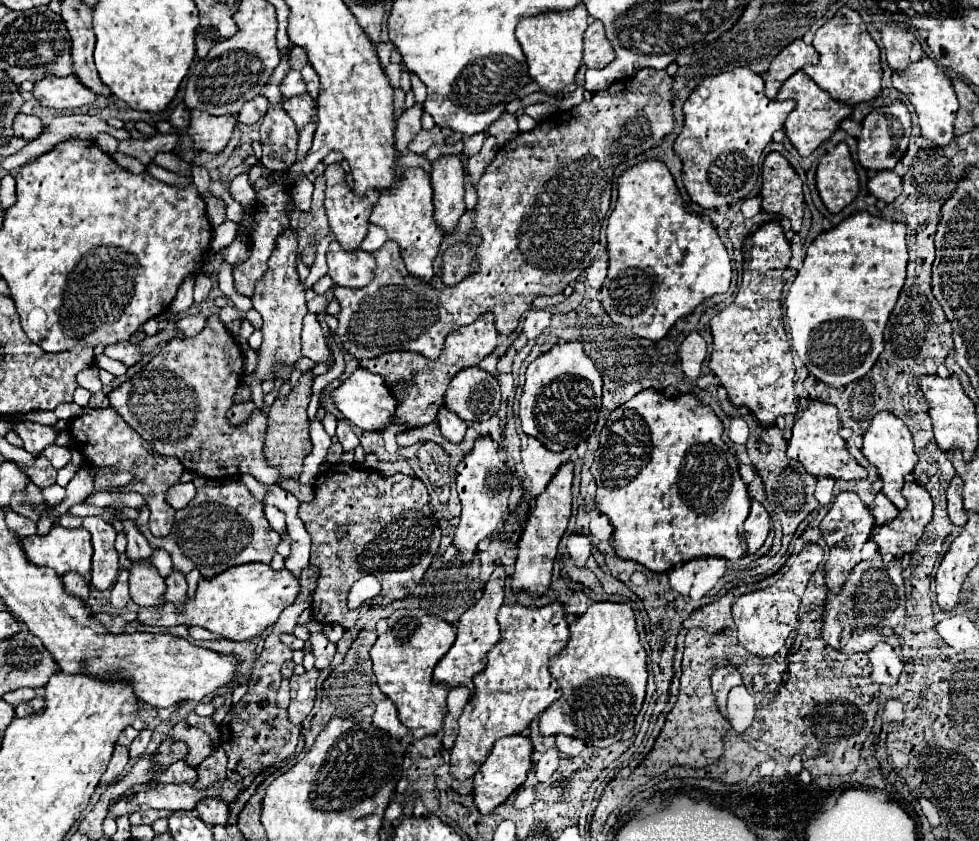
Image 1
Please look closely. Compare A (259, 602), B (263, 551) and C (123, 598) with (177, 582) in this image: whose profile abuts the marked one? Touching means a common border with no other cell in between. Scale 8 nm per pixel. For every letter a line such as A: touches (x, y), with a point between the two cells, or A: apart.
A: touches (174, 605)
B: touches (179, 571)
C: apart

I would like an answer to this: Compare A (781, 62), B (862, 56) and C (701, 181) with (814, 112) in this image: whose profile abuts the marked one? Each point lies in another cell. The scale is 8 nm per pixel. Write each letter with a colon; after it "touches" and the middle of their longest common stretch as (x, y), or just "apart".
A: touches (785, 81)
B: touches (823, 90)
C: touches (790, 111)

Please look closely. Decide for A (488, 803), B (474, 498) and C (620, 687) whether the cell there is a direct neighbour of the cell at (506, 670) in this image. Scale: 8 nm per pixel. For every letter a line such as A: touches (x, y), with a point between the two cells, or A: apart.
A: touches (492, 749)
B: apart
C: touches (553, 676)

